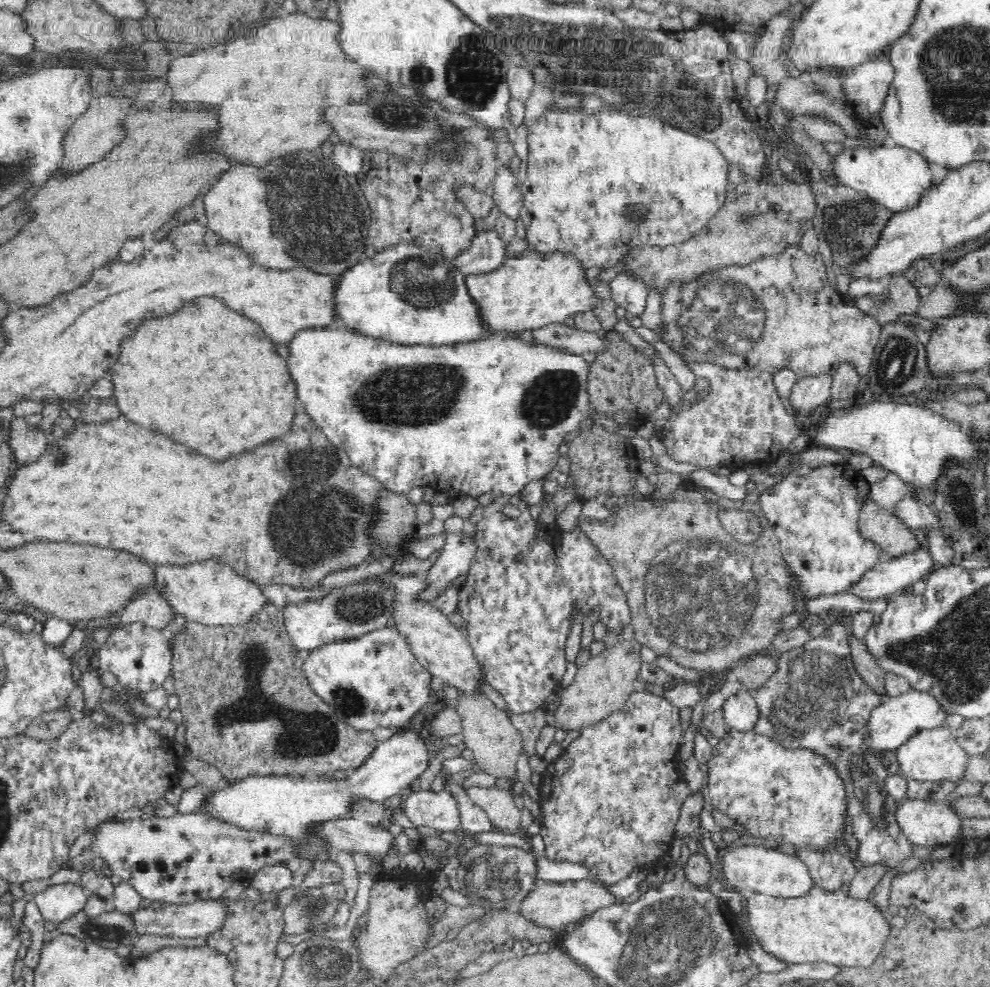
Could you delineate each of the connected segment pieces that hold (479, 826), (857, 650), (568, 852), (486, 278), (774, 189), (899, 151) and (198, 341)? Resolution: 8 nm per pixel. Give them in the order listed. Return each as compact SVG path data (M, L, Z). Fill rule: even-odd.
M448 775L448 784L444 786L444 790L452 791L458 799L458 807L462 813L462 828L470 832L493 832L498 831L493 828L492 821L488 818L484 809L478 806L468 798L465 789L462 787L456 777Z
M850 635L849 655L853 660L856 672L874 689L882 693L885 690L885 670L878 664L876 657L868 650L868 643L864 638Z
M637 689L628 698L624 707L610 712L604 718L595 723L584 725L578 730L580 732L578 738L574 738L568 744L568 747L563 749L561 756L558 756L554 762L549 764L541 775L541 782L538 786L538 802L541 809L541 835L545 844L544 856L551 861L568 861L590 867L594 877L608 886L614 885L619 880L628 877L634 868L643 868L648 873L652 872L658 866L660 858L664 854L669 854L674 838L675 824L677 823L682 803L692 793L686 781L678 774L675 766L675 763L678 761L680 738L682 738L683 731L680 728L679 708L674 706L664 696Z
M530 247L518 256L506 259L500 268L488 274L465 275L465 282L470 295L480 305L490 331L497 334L533 331L552 323L563 323L576 312L592 311L600 305L586 269L574 253L543 253Z
M794 177L780 185L756 182L736 200L726 199L722 208L696 235L673 245L643 244L626 256L623 270L632 269L636 275L659 290L671 281L690 282L702 273L726 265L749 265L802 240L805 229L813 226L816 200L810 184Z
M887 143L882 147L871 147L844 151L832 157L832 181L844 184L866 193L872 200L880 203L893 213L909 211L921 203L925 192L934 186L934 170L922 154Z
M198 296L190 302L186 302L180 310L176 310L174 314L168 314L168 316L144 318L136 326L136 330L122 340L122 352L120 352L118 362L114 364L114 368L111 370L111 376L111 381L114 383L114 396L124 417L130 418L130 420L134 420L142 426L160 430L166 436L174 438L176 442L180 442L188 448L194 448L202 454L208 454L210 458L226 458L226 456L238 454L238 452L246 452L246 450L252 450L254 444L260 444L264 440L272 440L272 438L278 438L278 436L286 434L292 426L292 420L294 420L294 404L298 402L296 381L290 373L288 361L278 354L273 340L266 338L262 325L254 319L231 309L222 299L214 298L214 296Z

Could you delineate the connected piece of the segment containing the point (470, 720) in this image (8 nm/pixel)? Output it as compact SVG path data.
M478 687L475 692L466 693L457 689L456 707L463 724L463 743L474 754L474 763L480 769L497 778L514 778L516 776L516 764L522 753L522 736L520 729L510 721L510 716L504 710L496 708L496 704L490 701Z

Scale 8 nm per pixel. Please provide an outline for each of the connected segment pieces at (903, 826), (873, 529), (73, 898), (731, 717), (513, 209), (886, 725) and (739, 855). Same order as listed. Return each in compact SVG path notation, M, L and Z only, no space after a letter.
M906 796L899 802L894 816L902 834L912 845L935 848L939 845L959 844L963 840L962 822L956 816L954 808L945 801L912 799Z
M868 497L859 519L860 532L865 538L882 546L886 560L900 558L923 547L919 534L906 525L899 514L895 513L895 508L883 508Z
M72 882L58 885L49 884L48 887L33 896L45 922L66 920L74 913L80 913L89 898L88 892L80 884Z
M746 688L736 692L734 696L728 696L721 709L725 723L730 729L734 728L738 732L753 730L759 710L752 693Z
M497 165L497 173L494 178L494 204L501 213L506 213L509 217L520 217L520 210L524 206L524 193L522 185L518 182L516 174L510 172L509 166Z
M911 688L904 694L889 697L870 712L869 734L865 740L873 748L874 756L880 758L882 752L895 752L895 748L915 732L946 725L948 714L932 693Z
M758 844L725 848L720 854L722 872L726 880L738 888L746 896L748 893L760 893L775 897L790 898L805 895L814 885L808 867L797 854L774 848L765 848Z

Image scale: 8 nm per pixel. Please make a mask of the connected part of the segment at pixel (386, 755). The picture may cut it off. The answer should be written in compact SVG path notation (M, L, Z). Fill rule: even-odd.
M401 728L394 731L394 734L385 741L377 741L377 746L370 754L370 759L362 767L352 770L344 775L331 775L320 779L318 776L293 776L293 775L266 775L248 776L245 779L228 782L228 786L212 792L206 800L206 810L210 810L214 817L220 817L230 823L238 824L245 829L252 829L252 831L270 831L271 833L278 833L280 835L290 835L294 837L301 844L300 858L314 860L328 860L328 847L320 844L313 844L307 836L308 825L316 821L328 820L332 817L344 817L347 814L347 806L358 797L372 799L373 801L383 802L386 799L399 793L403 788L409 784L416 783L419 776L425 772L428 767L428 760L430 758L430 750L424 742L424 736L420 730L407 730Z

